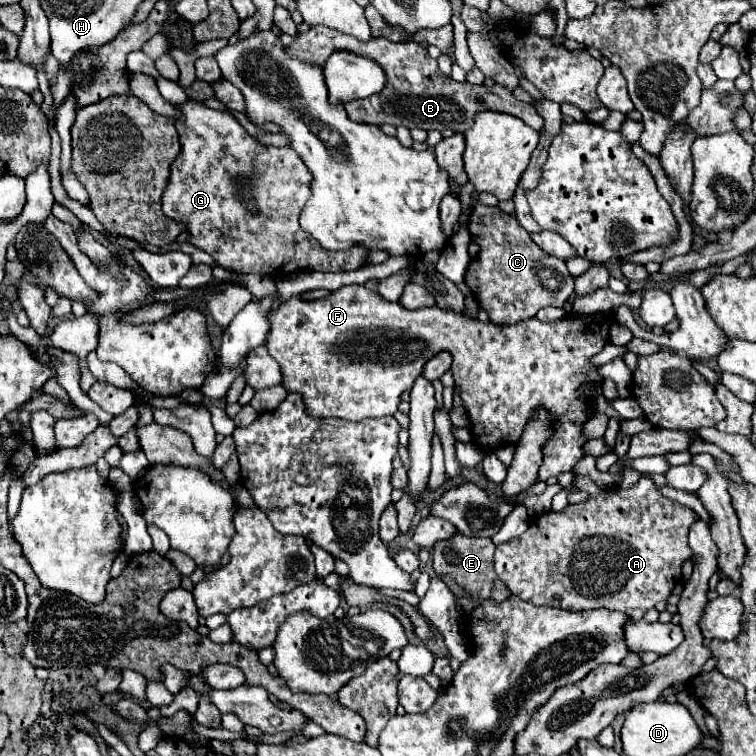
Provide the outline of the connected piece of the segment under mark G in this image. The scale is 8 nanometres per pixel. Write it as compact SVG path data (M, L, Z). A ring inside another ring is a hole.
M189 99L183 105L177 105L177 109L179 109L179 117L175 119L175 127L181 139L181 153L177 155L171 167L169 187L165 189L163 195L163 213L169 219L183 223L187 227L191 235L189 243L209 253L227 271L257 273L257 275L267 275L271 279L275 279L277 275L281 279L301 269L339 273L361 267L369 251L359 247L351 247L345 251L325 251L311 235L305 235L305 231L301 231L299 215L307 203L313 175L307 169L307 165L301 161L301 157L295 153L295 149L261 145L243 129L243 125L231 113L209 109L199 101ZM239 177L251 177L253 191L257 193L257 207L259 207L257 215L245 211L245 207L241 207L235 195L235 183Z

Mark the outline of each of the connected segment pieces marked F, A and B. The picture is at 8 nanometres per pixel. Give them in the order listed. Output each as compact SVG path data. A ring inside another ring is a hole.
M345 285L341 289L337 289L335 293L329 293L325 299L319 299L319 301L303 301L299 297L291 297L287 299L285 303L281 303L279 307L275 307L271 313L269 313L269 333L267 333L267 349L269 349L269 355L281 365L283 369L283 387L287 391L297 391L303 395L305 399L305 405L309 409L309 415L313 417L341 417L341 419L347 419L347 421L361 421L361 419L367 419L367 417L385 417L385 415L393 415L401 403L401 395L405 391L411 391L415 379L419 377L419 371L423 371L423 365L435 357L437 353L441 351L449 351L451 357L453 357L453 377L455 377L455 387L459 389L459 395L461 395L461 401L463 401L463 407L467 411L467 417L471 421L471 443L477 445L483 453L485 451L491 451L491 449L497 449L501 445L517 445L525 425L529 423L529 419L535 417L535 411L537 409L545 409L549 411L551 419L553 419L553 435L545 441L545 447L543 447L543 463L539 467L539 479L545 481L549 477L557 477L559 473L565 473L565 471L573 471L573 467L577 465L577 461L585 455L583 453L583 445L587 443L587 437L583 435L583 425L589 421L589 417L595 415L595 397L585 393L583 387L589 385L589 383L601 383L603 377L597 373L597 365L591 363L591 357L597 355L599 351L603 351L603 347L609 343L609 329L615 321L615 315L613 313L595 313L595 315L579 315L579 313L569 313L567 317L561 317L553 323L543 323L539 321L537 317L531 317L523 323L515 323L515 325L495 325L495 323L481 323L473 317L467 317L463 313L455 313L455 311L445 311L445 309L439 309L439 307L423 307L423 309L417 309L417 311L409 311L405 307L401 307L399 303L391 303L391 301L385 301L381 299L381 295L373 293L371 289L367 289L365 285ZM375 329L375 361L369 361L369 359L363 359L359 357L355 345L363 341L363 331L371 331Z
M641 475L641 479L639 479L633 487L629 487L629 489L621 489L621 487L615 487L615 491L603 489L603 491L599 491L597 495L589 495L589 499L583 501L583 503L567 505L567 507L565 507L563 511L559 511L559 513L549 511L549 513L545 513L545 515L533 519L531 525L529 525L529 529L527 529L523 535L519 535L519 537L515 537L515 539L511 539L511 541L507 541L507 543L497 545L497 549L495 549L495 573L497 573L497 577L507 585L507 589L509 589L513 595L517 595L517 597L521 597L521 599L525 599L525 601L531 601L531 603L535 603L535 605L559 607L559 609L569 609L569 611L609 609L609 611L621 611L621 613L625 613L625 615L631 617L631 619L641 619L651 607L655 607L659 601L667 599L667 597L671 595L671 589L675 587L675 583L681 581L681 567L683 567L683 563L689 561L689 559L693 559L693 551L691 551L691 547L689 547L689 543L687 543L687 533L689 533L689 527L691 527L695 521L697 521L697 513L695 513L693 509L689 509L689 507L685 507L685 505L681 505L681 503L677 503L677 501L671 501L669 497L665 497L665 495L657 489L655 481L653 481L649 475ZM551 563L557 563L557 565L559 565L561 571L559 571L557 575L551 575L551 573L549 573L549 565L551 565Z
M387 41L387 91L381 91L367 99L357 99L353 103L347 103L347 115L355 123L369 123L369 125L383 125L389 123L393 127L407 127L407 129L425 129L425 131L443 131L453 129L455 133L465 133L473 127L475 115L481 111L499 111L509 113L519 119L523 119L529 127L535 131L543 129L543 117L537 113L533 105L521 103L513 97L511 91L505 91L503 87L487 87L487 85L469 85L469 83L457 83L453 79L445 79L445 75L439 73L437 61L433 61L427 55L427 49L423 49L415 41L407 43L391 43ZM385 105L391 105L393 111L385 111Z

